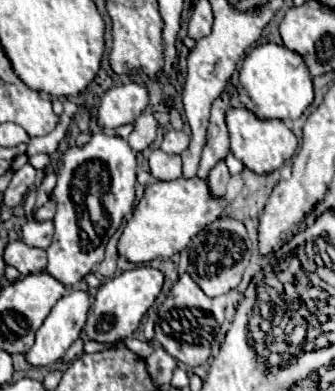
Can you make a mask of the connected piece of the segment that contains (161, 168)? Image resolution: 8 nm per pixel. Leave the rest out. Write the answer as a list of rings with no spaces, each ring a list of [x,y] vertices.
[[[152,149],[148,161],[150,161],[150,173],[156,179],[170,181],[170,179],[182,177],[182,159],[180,159],[180,155],[170,155],[170,153],[164,153],[162,149]]]

